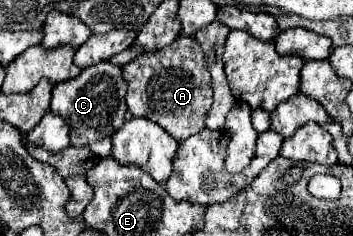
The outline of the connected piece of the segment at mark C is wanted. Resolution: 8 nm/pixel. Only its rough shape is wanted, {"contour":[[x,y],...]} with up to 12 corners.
{"contour":[[104,61],[56,83],[50,111],[72,145],[126,121],[122,69]]}

